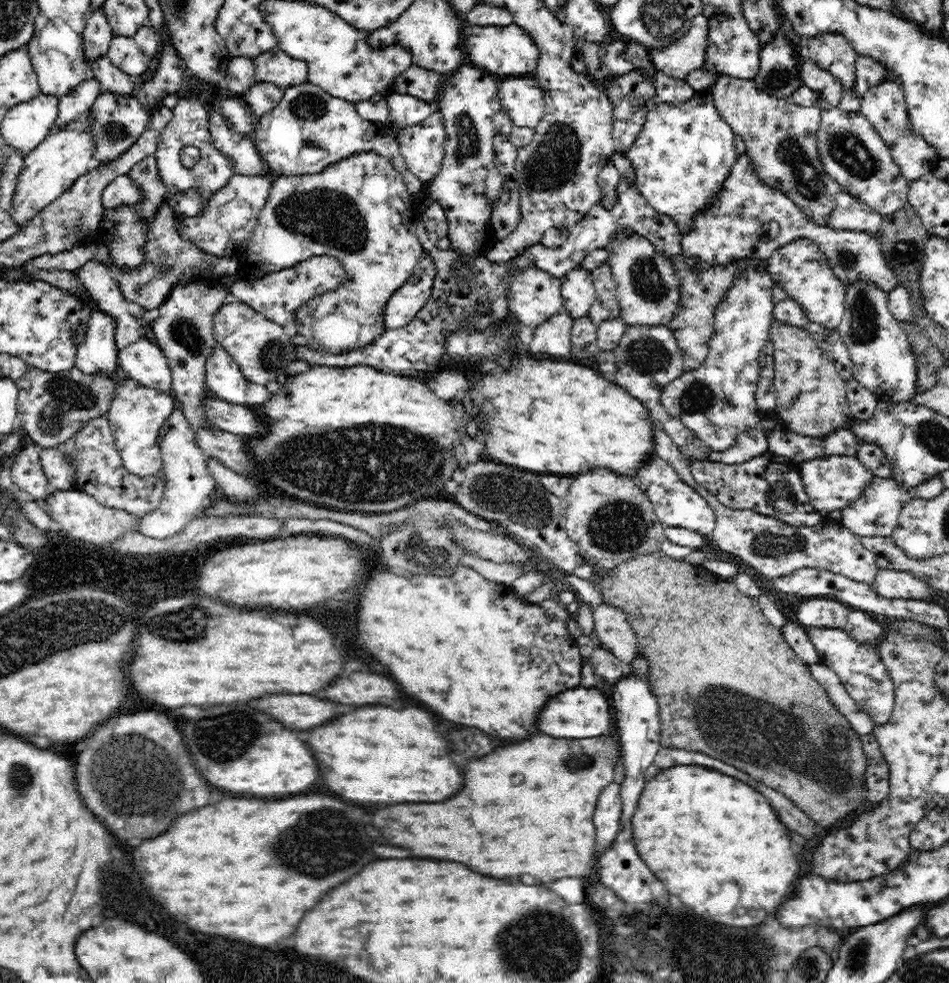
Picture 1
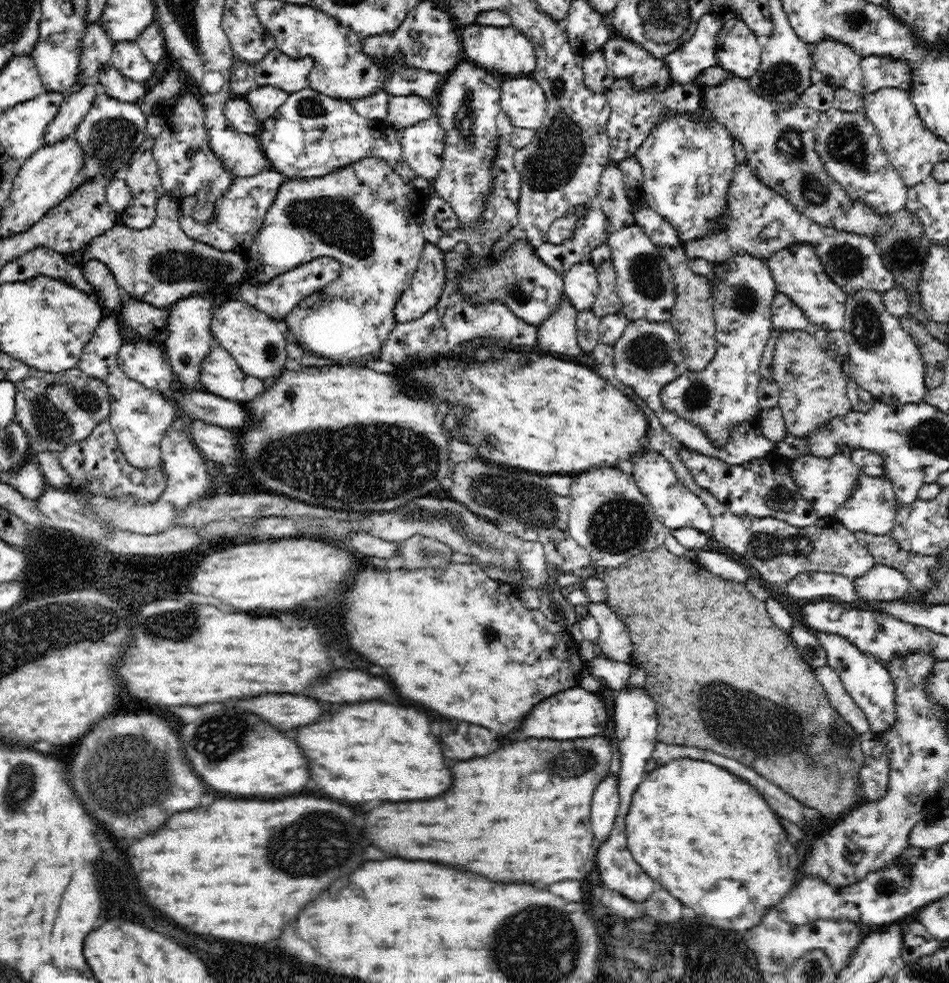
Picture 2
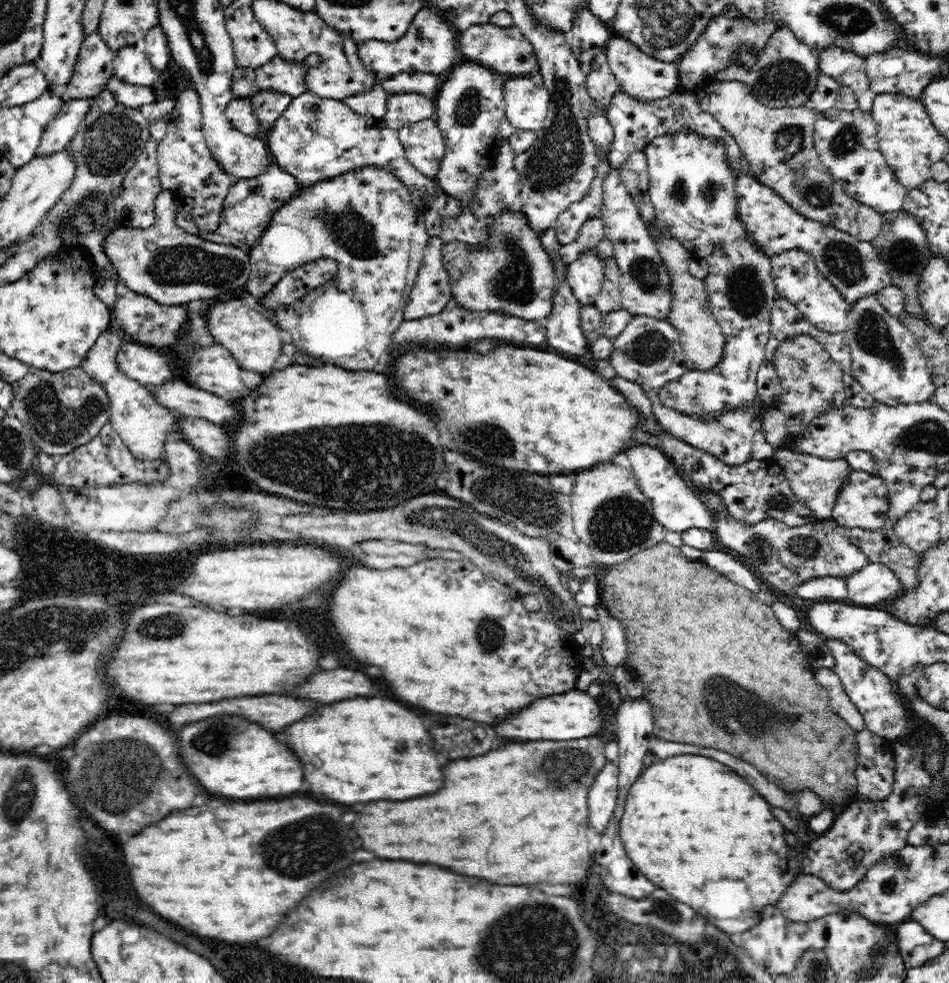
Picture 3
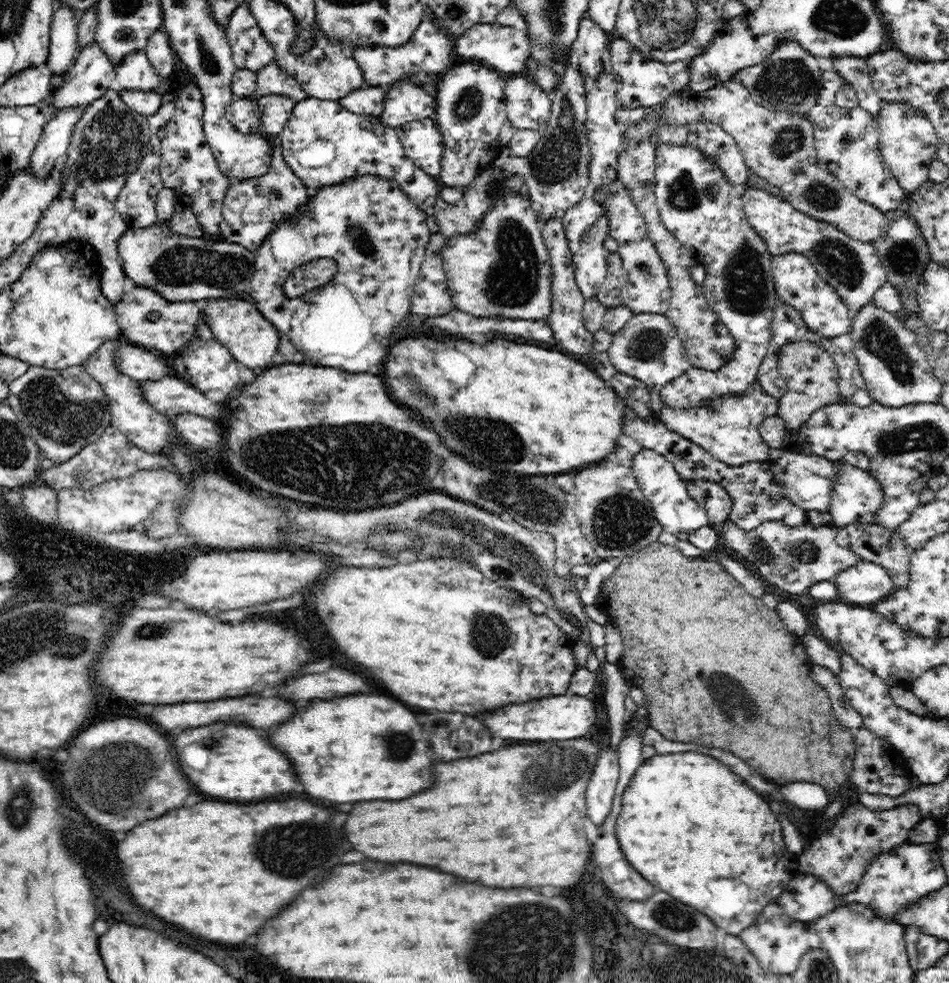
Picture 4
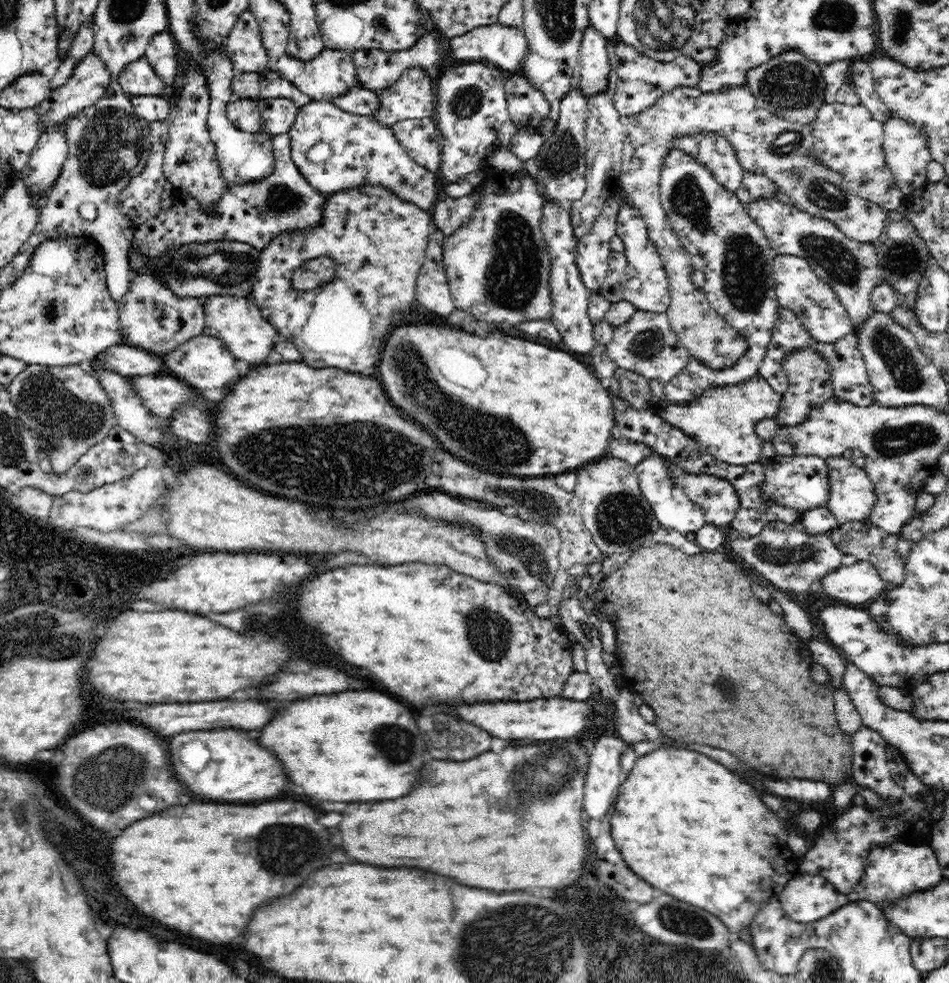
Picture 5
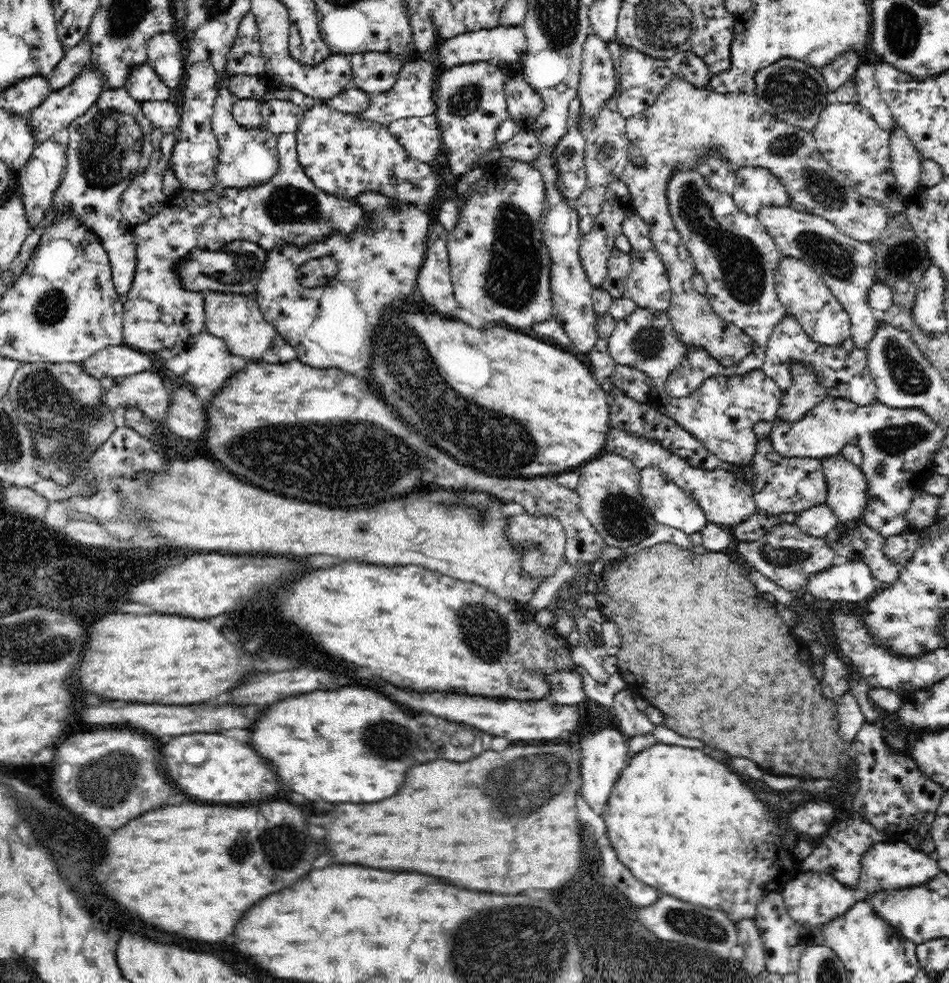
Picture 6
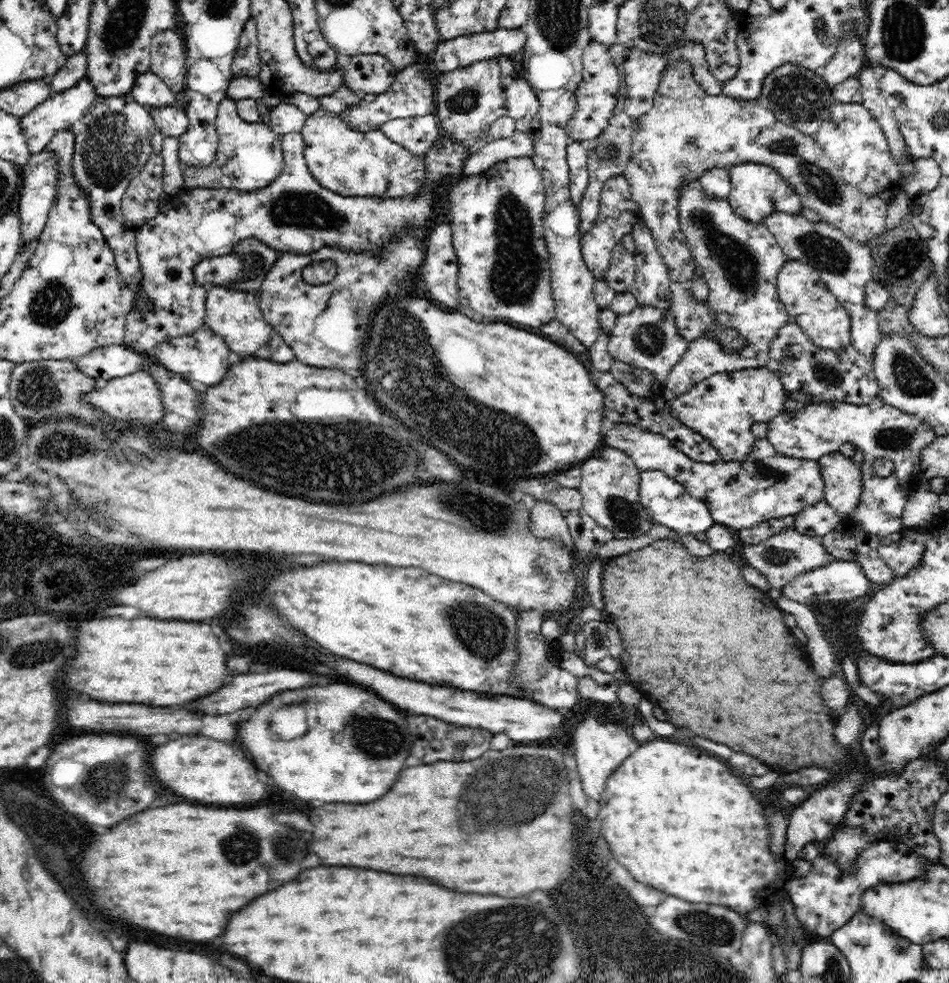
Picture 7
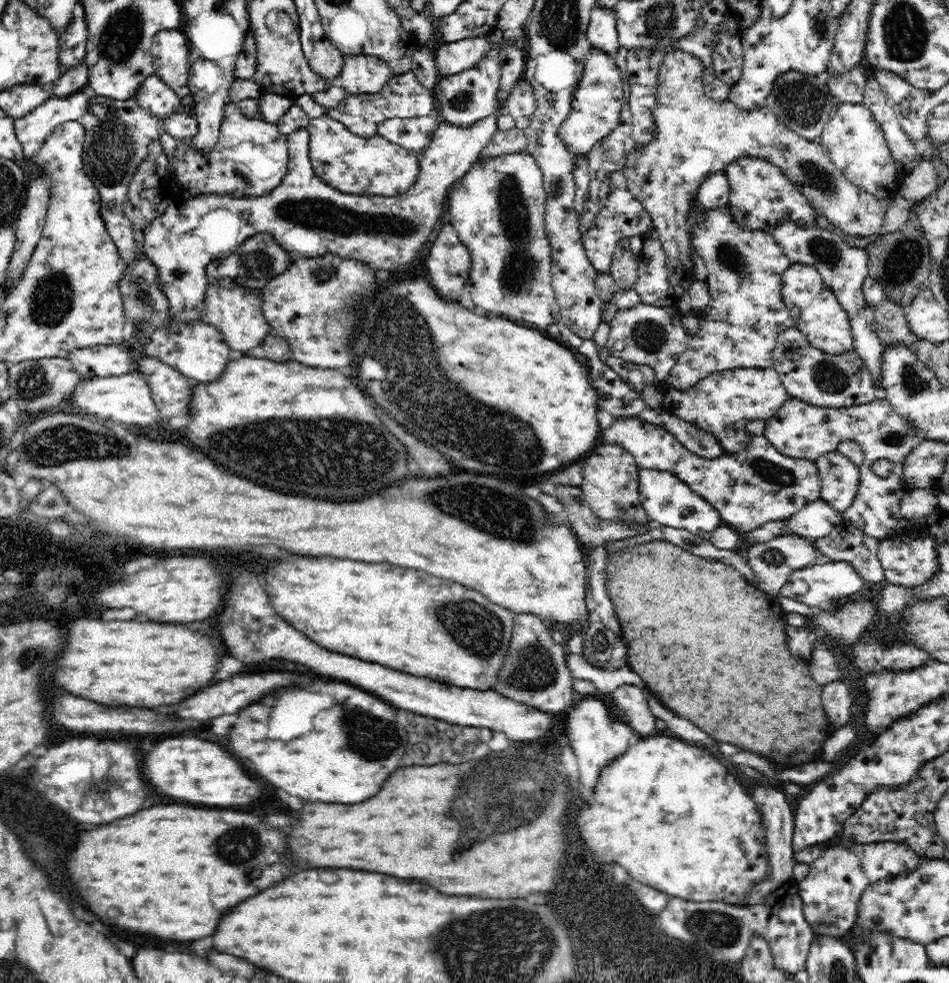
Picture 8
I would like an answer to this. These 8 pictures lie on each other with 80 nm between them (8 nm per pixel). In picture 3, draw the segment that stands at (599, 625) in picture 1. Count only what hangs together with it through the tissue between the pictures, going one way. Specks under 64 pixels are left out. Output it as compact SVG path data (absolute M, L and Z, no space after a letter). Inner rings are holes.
M600 603L594 605L598 613L597 624L602 625L603 639L601 642L603 659L613 667L623 664L628 652L628 640L624 634L623 626L618 619L610 616L608 609L604 609Z

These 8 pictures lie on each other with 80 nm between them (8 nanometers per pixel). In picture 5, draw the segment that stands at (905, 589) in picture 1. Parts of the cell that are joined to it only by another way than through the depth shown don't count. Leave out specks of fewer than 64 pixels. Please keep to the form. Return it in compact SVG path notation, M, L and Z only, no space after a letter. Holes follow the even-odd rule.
M856 561L850 566L836 568L828 576L822 576L822 580L815 585L812 594L823 594L824 598L852 602L852 604L862 604L862 602L868 602L868 600L876 600L889 587L890 585L880 577L880 573L878 573L876 567L872 566L872 563Z

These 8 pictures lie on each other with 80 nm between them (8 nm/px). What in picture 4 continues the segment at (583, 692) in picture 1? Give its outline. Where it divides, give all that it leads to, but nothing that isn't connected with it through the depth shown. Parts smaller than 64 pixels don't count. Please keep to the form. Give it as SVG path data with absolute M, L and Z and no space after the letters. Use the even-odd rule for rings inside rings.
M550 696L544 700L532 700L526 704L512 704L504 710L486 712L480 716L494 736L508 740L572 740L590 732L596 722L594 701L588 696Z

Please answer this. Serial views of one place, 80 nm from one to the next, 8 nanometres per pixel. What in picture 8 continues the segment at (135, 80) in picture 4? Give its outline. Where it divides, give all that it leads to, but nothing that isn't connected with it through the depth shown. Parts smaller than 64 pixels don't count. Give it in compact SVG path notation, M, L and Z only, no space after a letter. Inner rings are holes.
M158 75L148 77L136 91L138 104L158 120L182 111L180 97Z

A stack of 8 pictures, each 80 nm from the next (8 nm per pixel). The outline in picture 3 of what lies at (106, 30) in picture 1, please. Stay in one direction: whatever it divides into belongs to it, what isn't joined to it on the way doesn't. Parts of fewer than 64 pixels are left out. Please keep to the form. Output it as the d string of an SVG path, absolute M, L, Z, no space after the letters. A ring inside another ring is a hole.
M97 30L87 34L68 84L58 91L61 102L95 98L107 88L111 76L115 74L114 59L114 51L108 50Z

